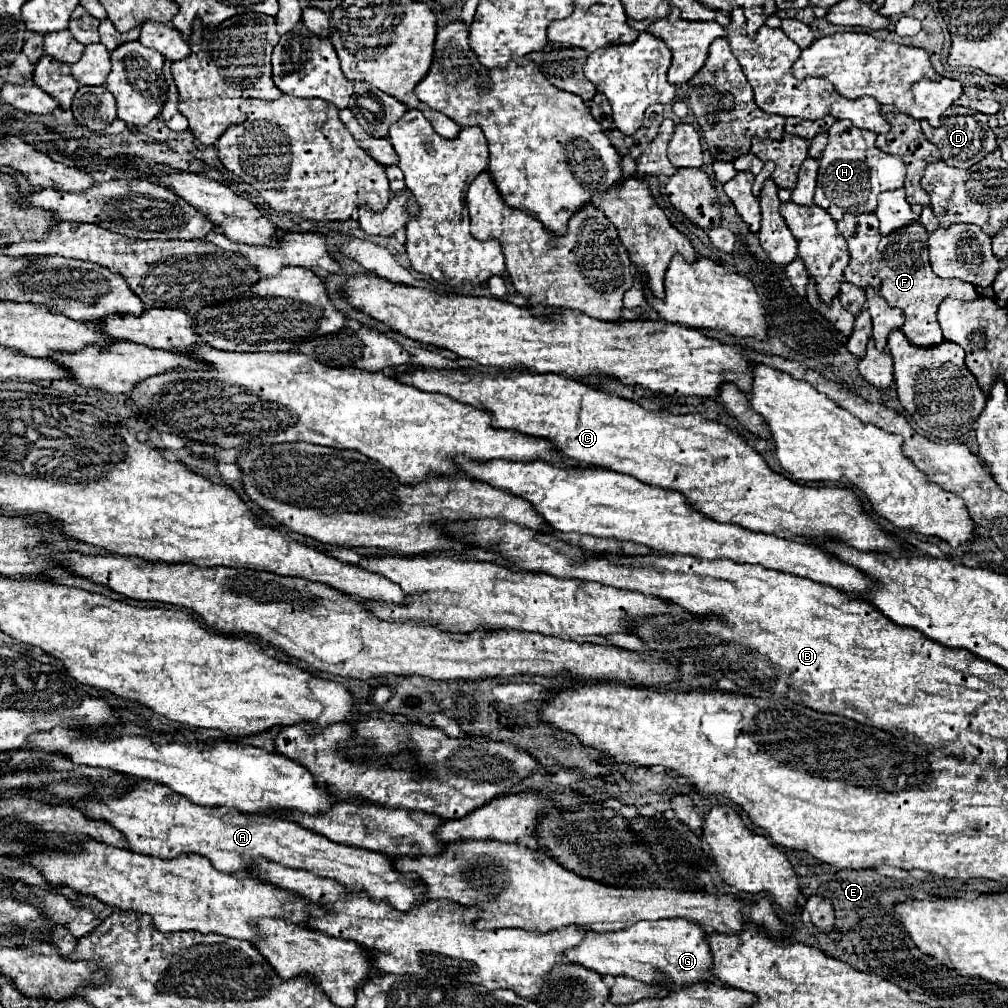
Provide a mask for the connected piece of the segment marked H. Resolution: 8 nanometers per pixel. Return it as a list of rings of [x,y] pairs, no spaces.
[[[836,120],[828,130],[828,144],[820,158],[814,204],[824,208],[834,220],[840,220],[846,212],[874,212],[880,192],[894,190],[904,184],[906,164],[898,160],[898,156],[878,150],[874,140],[874,132],[856,128],[850,120]]]

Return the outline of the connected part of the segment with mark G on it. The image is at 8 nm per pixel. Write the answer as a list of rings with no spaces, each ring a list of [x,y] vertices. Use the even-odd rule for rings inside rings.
[[[662,918],[648,922],[642,920],[618,932],[588,932],[578,948],[566,952],[566,958],[568,962],[576,962],[602,976],[622,974],[648,984],[660,984],[656,976],[664,974],[664,984],[672,990],[708,982],[714,976],[708,934],[700,924],[684,918]]]

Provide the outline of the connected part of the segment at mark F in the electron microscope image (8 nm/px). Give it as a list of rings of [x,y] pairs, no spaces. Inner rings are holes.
[[[920,222],[906,224],[906,228],[900,228],[898,232],[890,232],[890,236],[882,236],[880,240],[880,294],[882,298],[896,308],[904,310],[906,322],[902,326],[902,332],[906,338],[916,346],[934,346],[944,340],[942,331],[938,328],[936,320],[936,308],[944,298],[960,298],[960,300],[974,300],[976,288],[962,280],[942,280],[936,276],[928,262],[928,232],[922,228]]]

